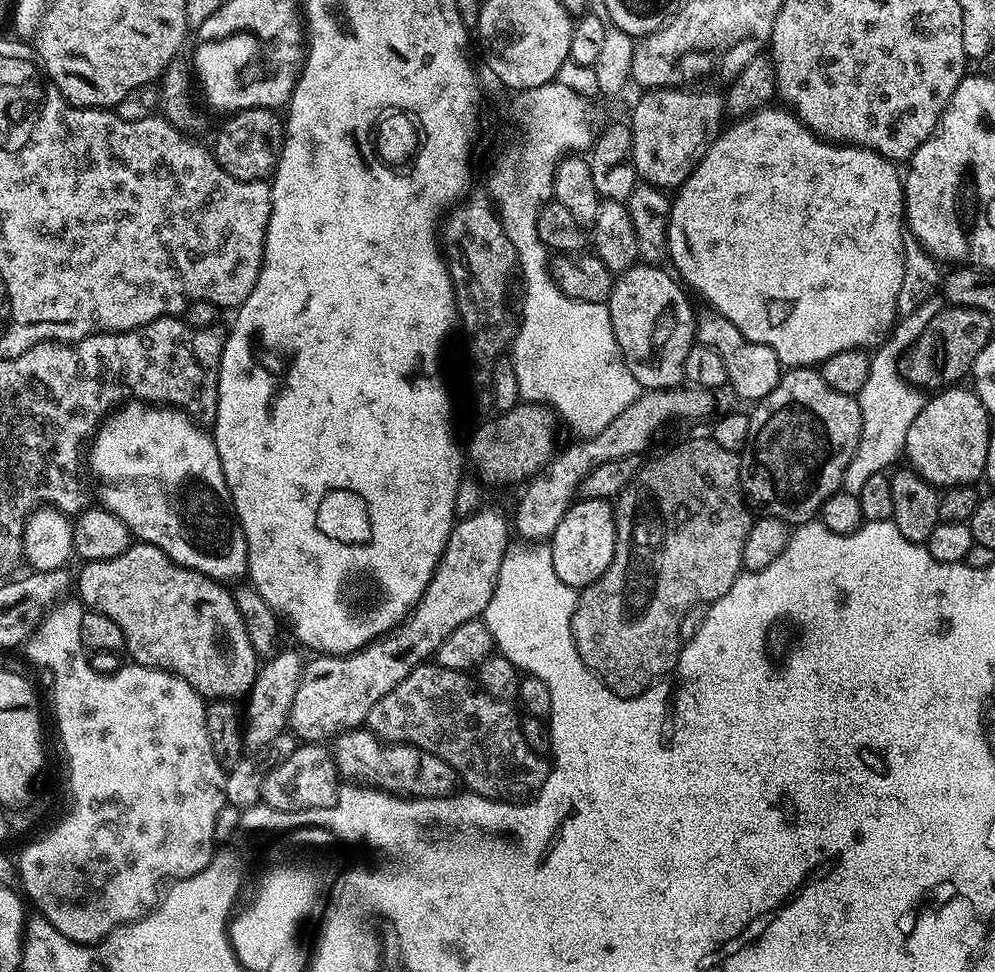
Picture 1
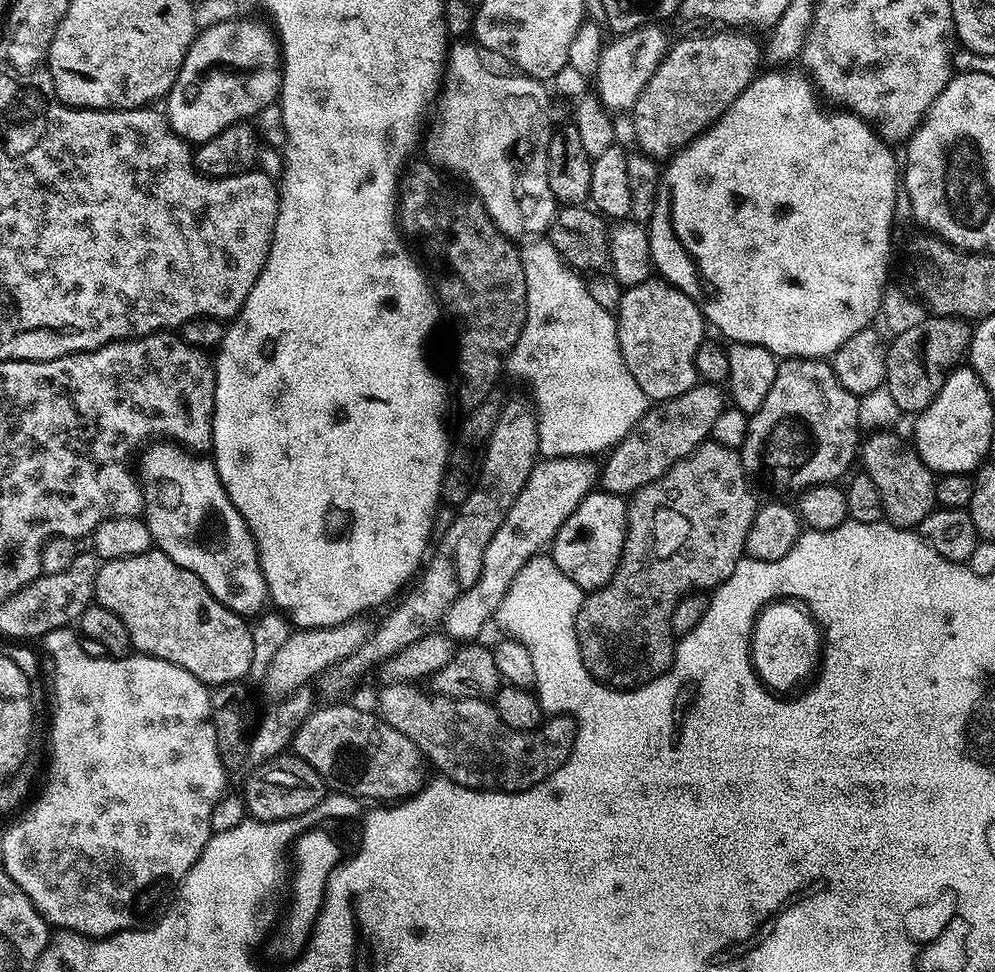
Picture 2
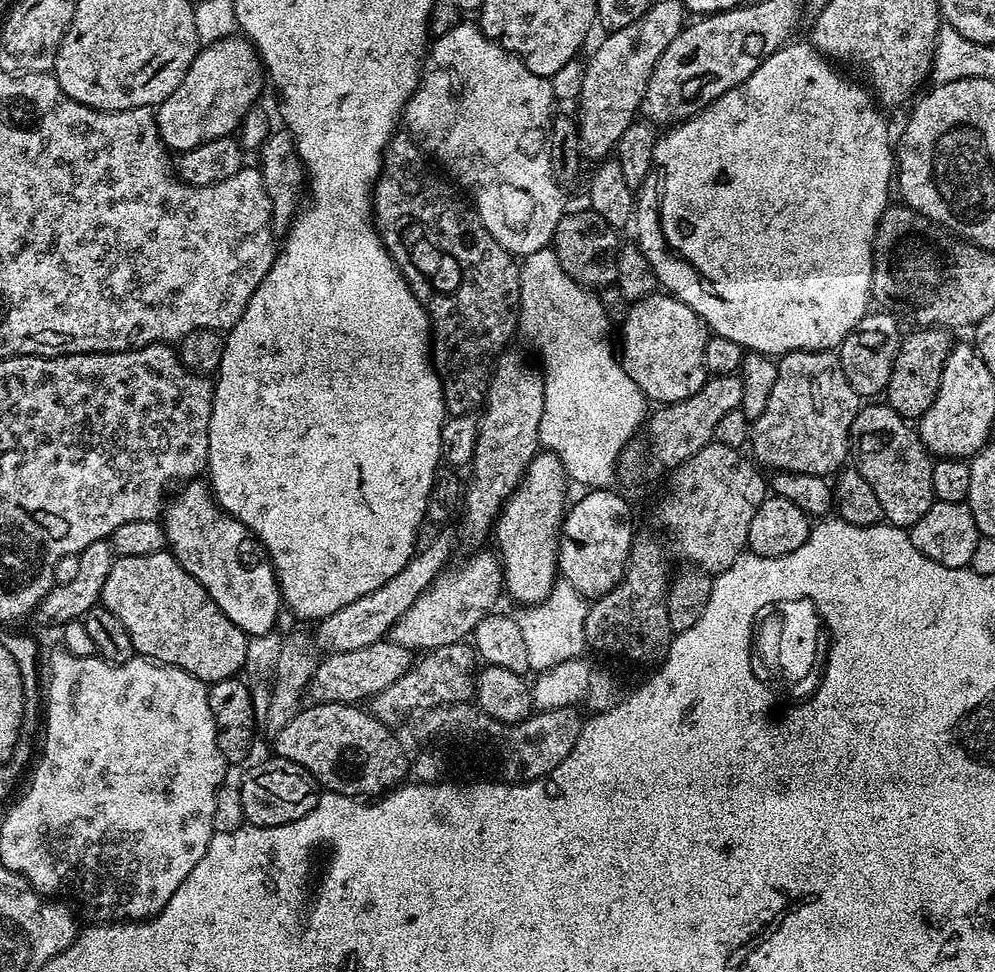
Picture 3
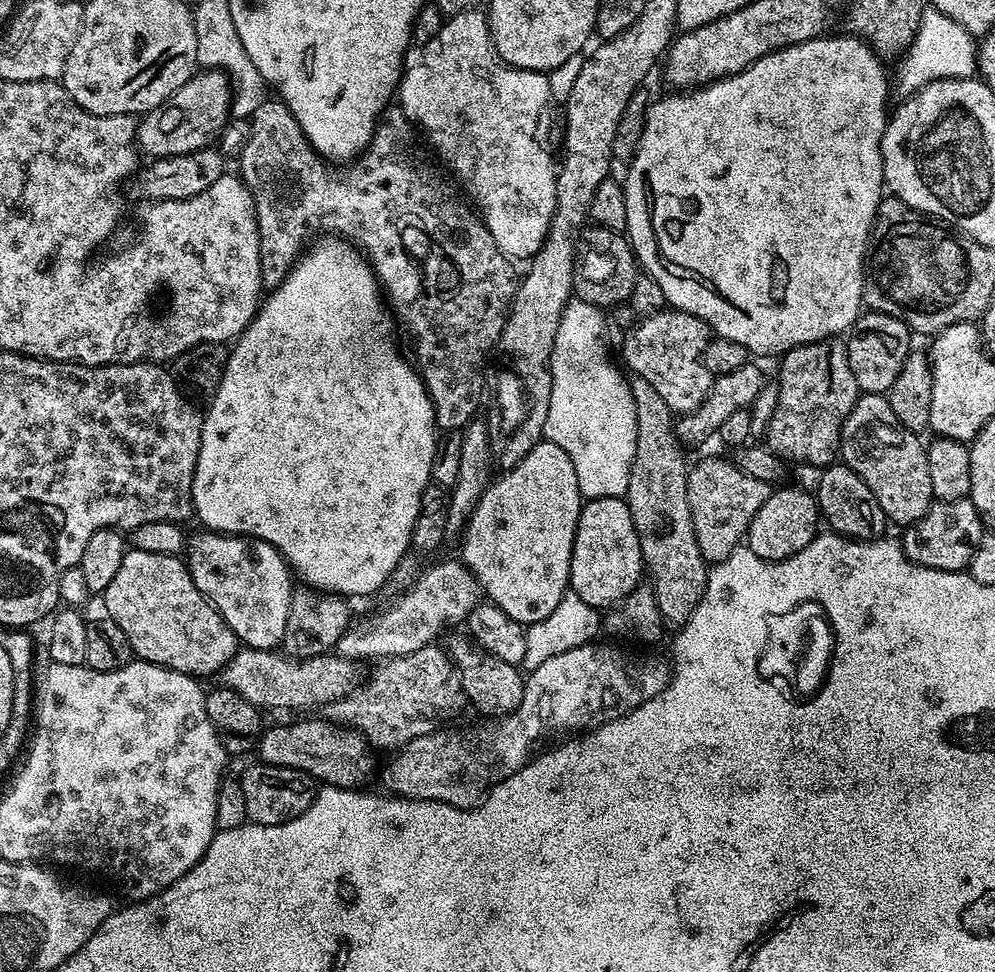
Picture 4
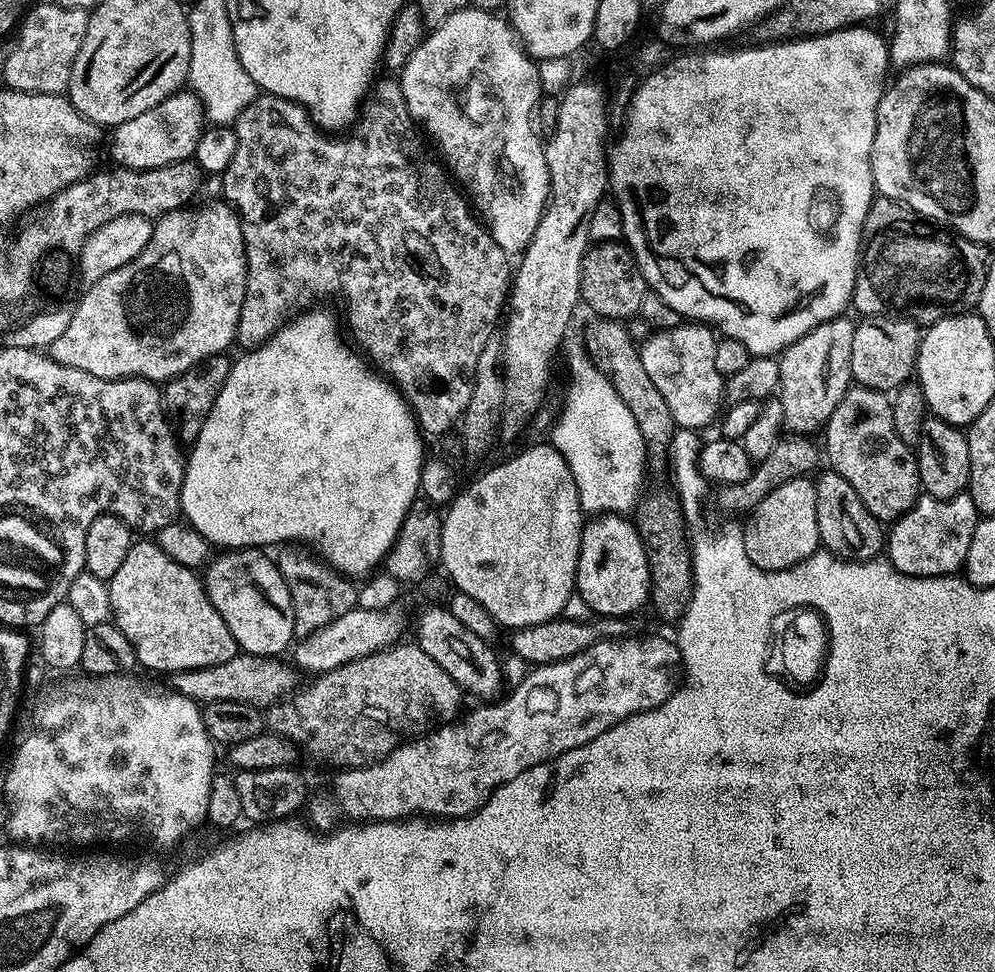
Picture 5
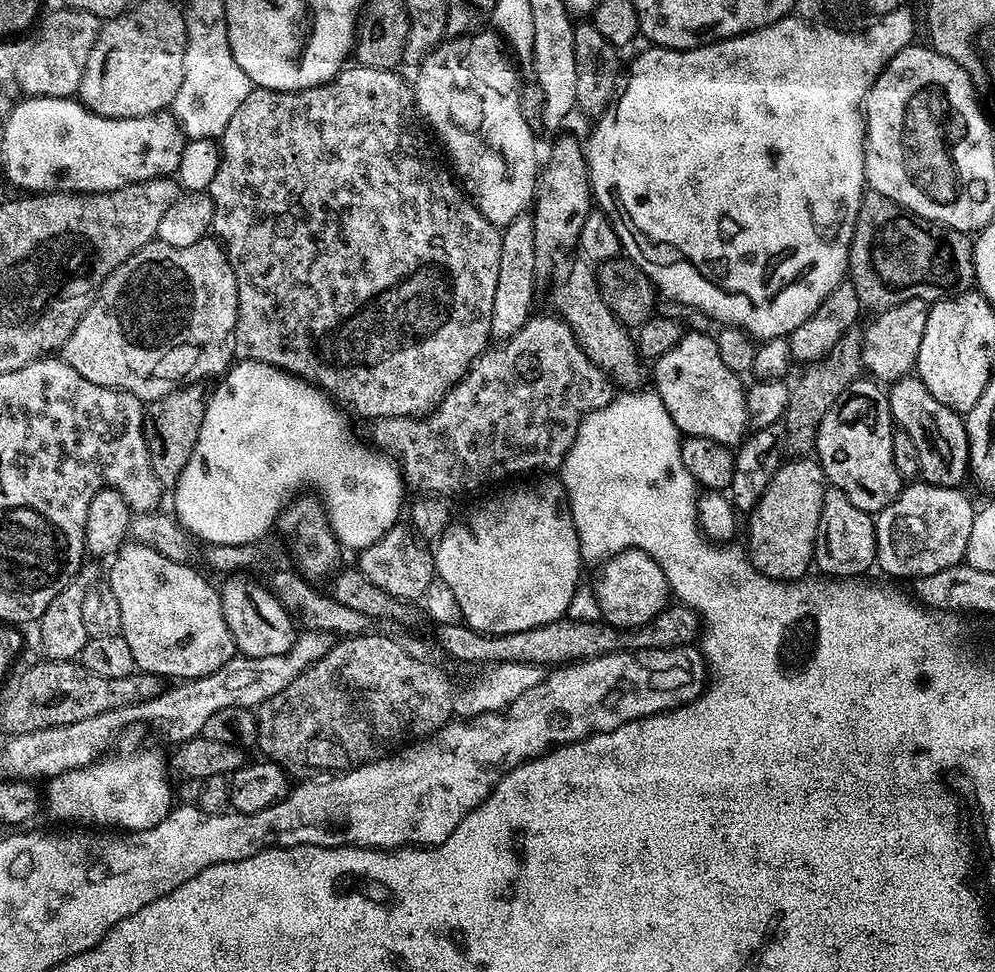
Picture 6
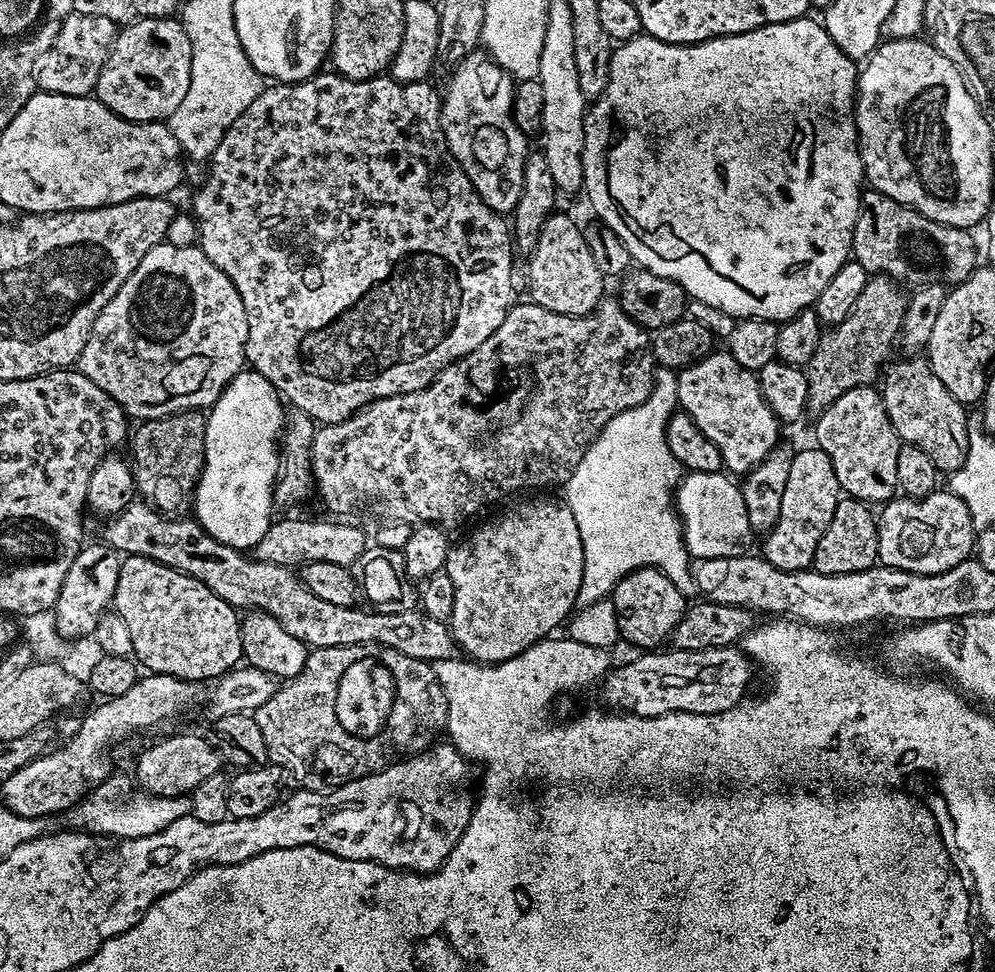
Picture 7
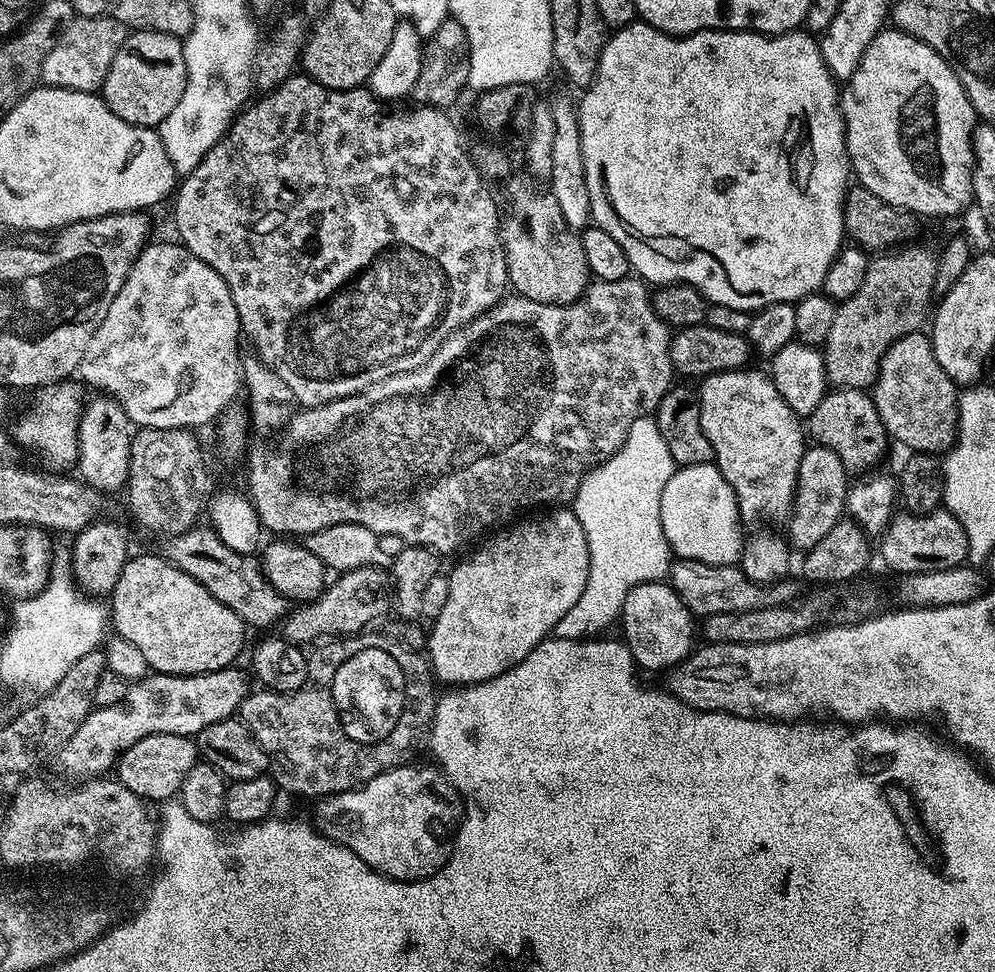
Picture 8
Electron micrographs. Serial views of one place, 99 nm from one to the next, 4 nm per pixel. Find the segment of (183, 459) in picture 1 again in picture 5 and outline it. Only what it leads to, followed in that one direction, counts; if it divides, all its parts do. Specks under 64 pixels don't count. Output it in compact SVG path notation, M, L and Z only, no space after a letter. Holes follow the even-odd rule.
M241 548L239 550L224 550L203 569L202 579L204 589L218 614L222 614L222 622L236 639L236 646L240 652L249 652L251 656L279 657L294 640L294 614L292 613L292 599L290 590L276 568L275 559L268 560L267 551L255 548Z

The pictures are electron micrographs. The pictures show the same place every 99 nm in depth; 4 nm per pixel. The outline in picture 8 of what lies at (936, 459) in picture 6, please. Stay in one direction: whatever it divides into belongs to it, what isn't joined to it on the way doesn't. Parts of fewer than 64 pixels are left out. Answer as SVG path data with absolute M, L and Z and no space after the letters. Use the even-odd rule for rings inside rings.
M923 331L911 332L898 338L886 350L876 375L876 383L870 389L878 418L882 418L889 437L916 454L944 454L952 447L956 439L956 405L958 403L958 386L938 366L934 358L931 339Z

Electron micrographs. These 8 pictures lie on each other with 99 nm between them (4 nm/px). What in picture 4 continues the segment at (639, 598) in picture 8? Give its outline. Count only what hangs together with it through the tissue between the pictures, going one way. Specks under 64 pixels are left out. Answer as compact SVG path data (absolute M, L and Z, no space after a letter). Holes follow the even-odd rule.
M611 496L610 498L598 498L588 500L581 507L578 526L574 534L574 546L572 547L572 561L570 562L571 591L582 598L590 607L597 610L607 610L620 603L638 587L641 587L640 575L645 575L644 555L640 552L638 534L634 530L634 518L630 518L627 499Z

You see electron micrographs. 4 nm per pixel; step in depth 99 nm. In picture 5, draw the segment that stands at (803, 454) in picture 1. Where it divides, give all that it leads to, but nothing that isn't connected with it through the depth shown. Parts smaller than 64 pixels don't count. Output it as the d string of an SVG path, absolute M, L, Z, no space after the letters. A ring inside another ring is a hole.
M841 314L833 320L814 326L814 330L779 353L778 398L784 411L784 428L789 433L800 434L805 430L819 433L827 425L830 414L834 414L838 402L842 402L849 388L853 387L850 354L854 346L857 321L847 320L846 317L847 315Z

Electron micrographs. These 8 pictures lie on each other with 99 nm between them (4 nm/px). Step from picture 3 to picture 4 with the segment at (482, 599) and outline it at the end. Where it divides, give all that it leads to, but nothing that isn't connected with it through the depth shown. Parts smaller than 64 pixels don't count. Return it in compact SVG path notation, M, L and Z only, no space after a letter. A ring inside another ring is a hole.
M459 559L444 560L441 564L426 569L421 574L420 581L385 616L378 617L365 632L345 632L334 645L335 655L365 662L364 660L372 660L375 656L395 658L414 654L414 650L422 650L426 644L433 643L437 639L435 636L443 628L452 628L455 624L463 625L477 603L476 577Z

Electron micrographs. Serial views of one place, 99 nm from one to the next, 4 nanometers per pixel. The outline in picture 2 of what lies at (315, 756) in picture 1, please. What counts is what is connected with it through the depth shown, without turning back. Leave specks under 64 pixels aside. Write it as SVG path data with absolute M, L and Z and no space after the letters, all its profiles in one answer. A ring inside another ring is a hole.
M281 754L261 763L257 768L260 769L249 774L248 785L242 789L244 803L248 806L248 816L251 819L265 822L289 820L314 810L314 806L321 804L325 798L326 785L318 770L314 770L310 762L298 755Z

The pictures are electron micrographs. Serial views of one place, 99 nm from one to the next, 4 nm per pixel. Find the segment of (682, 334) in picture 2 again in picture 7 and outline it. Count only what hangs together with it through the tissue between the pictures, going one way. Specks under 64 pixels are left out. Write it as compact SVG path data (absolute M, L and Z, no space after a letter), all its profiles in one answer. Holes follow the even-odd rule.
M713 350L679 369L676 398L679 407L696 423L696 429L718 446L729 473L747 474L771 457L768 455L780 436L781 421L762 398L757 373L738 366L727 350Z

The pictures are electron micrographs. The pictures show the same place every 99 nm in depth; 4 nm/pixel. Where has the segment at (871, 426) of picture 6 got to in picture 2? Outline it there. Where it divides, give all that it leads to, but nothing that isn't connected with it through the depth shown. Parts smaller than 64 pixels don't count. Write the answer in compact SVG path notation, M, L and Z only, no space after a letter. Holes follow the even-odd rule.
M878 430L863 443L863 471L874 478L874 486L878 486L878 494L882 494L884 520L896 528L909 530L919 529L922 518L926 518L937 507L936 482L937 477L931 468L922 462L915 447L910 446L900 436L895 436L892 430Z

